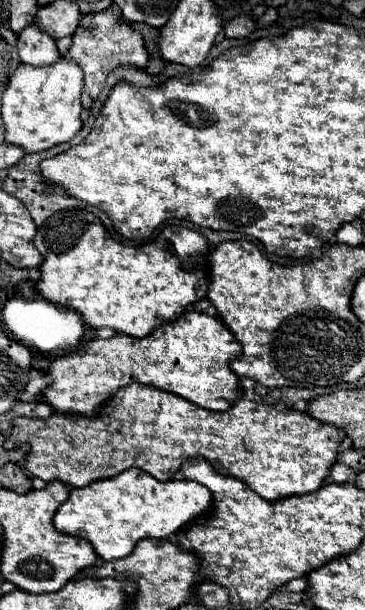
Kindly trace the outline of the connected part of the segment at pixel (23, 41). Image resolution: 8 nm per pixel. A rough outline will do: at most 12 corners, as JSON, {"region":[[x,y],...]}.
{"region":[[36,25],[18,35],[22,63],[52,65],[60,57],[54,39]]}

